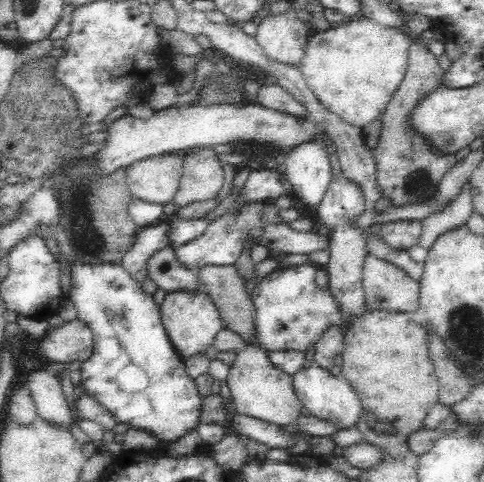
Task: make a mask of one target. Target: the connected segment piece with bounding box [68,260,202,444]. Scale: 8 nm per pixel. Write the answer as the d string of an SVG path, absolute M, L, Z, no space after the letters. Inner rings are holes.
M75 260L72 264L69 263L69 266L71 267L71 287L68 298L72 300L78 312L78 319L88 325L93 332L93 353L86 360L81 361L79 368L81 372L80 385L85 389L85 392L106 408L108 412L111 412L114 420L116 420L118 424L128 424L130 429L137 428L138 430L147 430L159 440L160 444L174 442L182 438L182 436L186 436L191 430L196 429L201 423L200 412L202 397L196 389L194 379L190 378L190 375L186 372L185 362L182 361L180 353L176 351L176 347L172 345L172 341L170 341L170 337L168 337L168 333L166 329L164 329L160 306L152 299L153 295L144 291L140 282L134 280L121 264L105 263L102 265L92 265L82 264L81 262L78 263L77 260Z

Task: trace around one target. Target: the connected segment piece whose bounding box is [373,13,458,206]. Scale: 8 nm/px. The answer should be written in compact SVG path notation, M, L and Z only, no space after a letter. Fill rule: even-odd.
M410 13L408 21L410 40L408 54L408 70L398 89L394 91L388 102L381 125L378 146L373 149L377 166L377 178L382 190L382 197L390 198L392 205L402 206L408 203L428 200L436 191L438 182L446 172L450 172L458 162L454 154L434 152L419 132L410 125L410 114L418 102L429 92L442 88L444 74L439 66L438 57L429 52L423 42L422 32L432 28L432 21L426 16Z

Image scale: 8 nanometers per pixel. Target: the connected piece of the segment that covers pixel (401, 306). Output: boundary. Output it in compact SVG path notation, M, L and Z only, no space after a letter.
M368 253L362 263L363 289L367 308L411 312L419 308L419 281L408 276L404 269Z

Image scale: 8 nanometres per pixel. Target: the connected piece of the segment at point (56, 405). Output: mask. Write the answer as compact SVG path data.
M36 368L26 374L24 379L30 389L37 415L54 425L69 428L76 414L70 410L58 376L49 368Z

